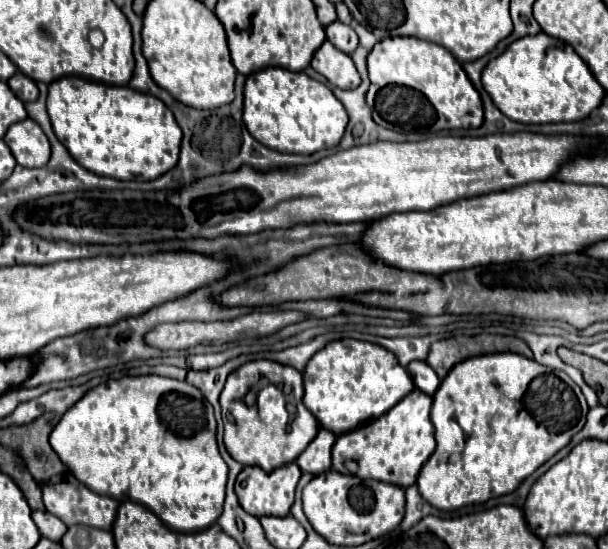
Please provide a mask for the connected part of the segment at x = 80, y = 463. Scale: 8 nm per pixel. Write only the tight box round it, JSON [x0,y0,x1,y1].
[50,375,228,531]

